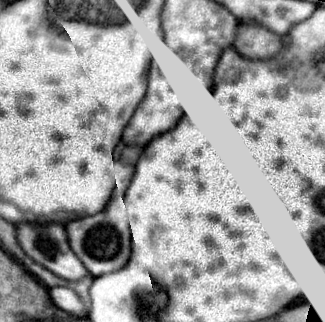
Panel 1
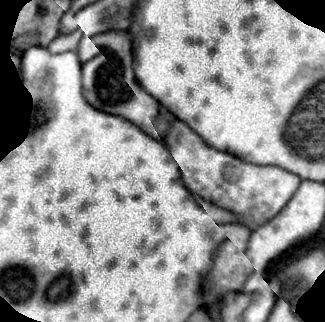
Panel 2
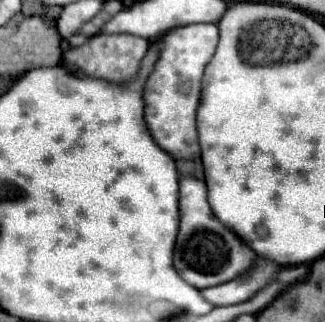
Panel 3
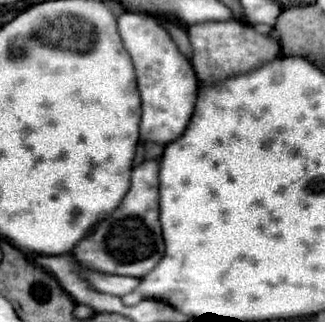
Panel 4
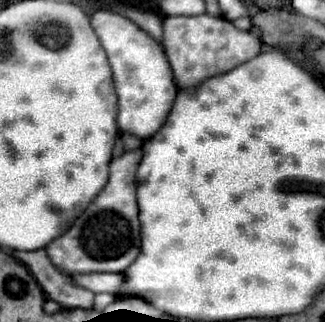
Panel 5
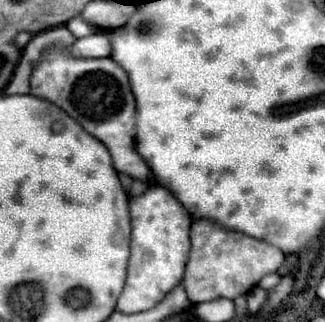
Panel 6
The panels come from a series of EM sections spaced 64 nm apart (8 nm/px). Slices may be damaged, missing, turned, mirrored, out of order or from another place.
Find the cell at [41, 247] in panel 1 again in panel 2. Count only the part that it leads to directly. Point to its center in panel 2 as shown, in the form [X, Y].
[114, 11]

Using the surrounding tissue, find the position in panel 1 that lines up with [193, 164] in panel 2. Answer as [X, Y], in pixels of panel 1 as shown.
[164, 108]

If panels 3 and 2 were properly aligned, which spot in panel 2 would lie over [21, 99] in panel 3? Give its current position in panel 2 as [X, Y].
[147, 320]

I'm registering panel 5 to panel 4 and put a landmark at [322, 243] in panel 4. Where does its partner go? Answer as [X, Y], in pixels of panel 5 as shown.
[297, 240]

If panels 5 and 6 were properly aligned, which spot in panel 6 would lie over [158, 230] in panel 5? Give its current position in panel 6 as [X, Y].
[147, 92]

